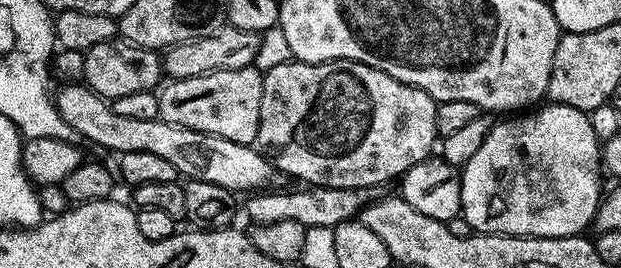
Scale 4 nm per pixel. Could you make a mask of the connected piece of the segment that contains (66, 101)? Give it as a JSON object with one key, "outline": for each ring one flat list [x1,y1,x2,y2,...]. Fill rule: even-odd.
{"outline":[[82,82,62,84,59,89,56,92,56,103,64,122,68,122,68,126,72,126,72,130,79,137,83,136,110,152,121,154,140,150,143,154,157,154,172,162,172,166,176,166,179,177,213,182,235,194,254,194,271,187,272,165,257,147,237,144,228,138,220,138,216,134,200,130,188,130,184,126,169,124,160,119,127,118,116,114,111,101,97,96]]}

